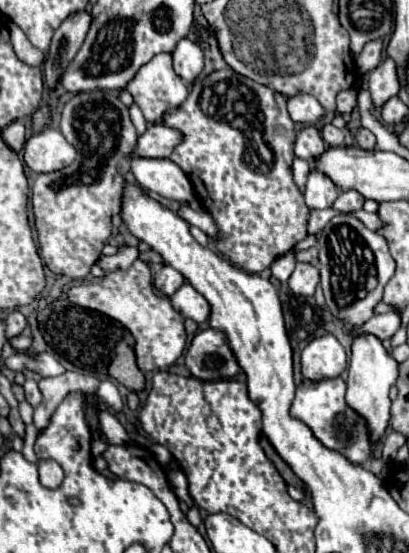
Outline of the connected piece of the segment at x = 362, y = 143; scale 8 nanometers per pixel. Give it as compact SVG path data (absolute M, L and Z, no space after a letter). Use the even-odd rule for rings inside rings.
M360 129L356 139L358 139L358 147L362 147L362 149L374 149L376 147L376 137L368 129Z

